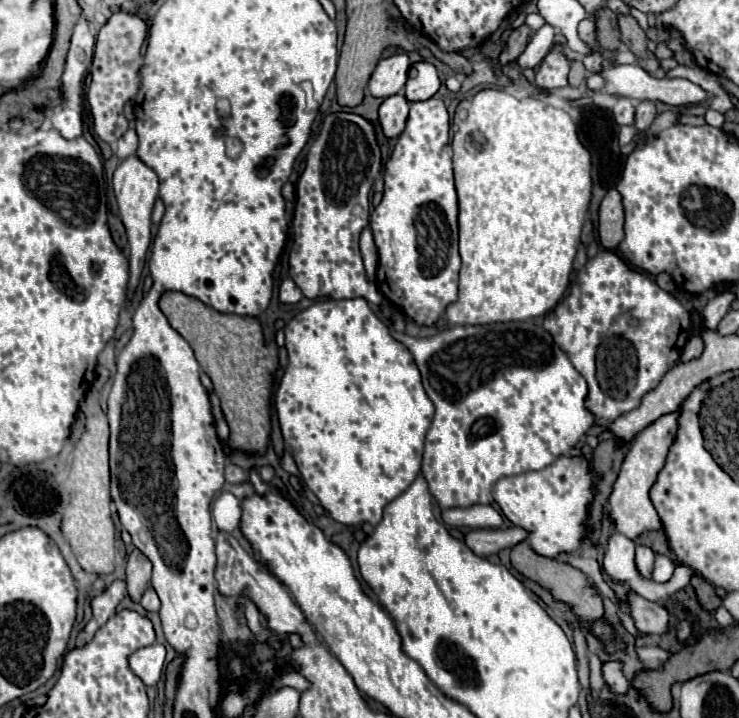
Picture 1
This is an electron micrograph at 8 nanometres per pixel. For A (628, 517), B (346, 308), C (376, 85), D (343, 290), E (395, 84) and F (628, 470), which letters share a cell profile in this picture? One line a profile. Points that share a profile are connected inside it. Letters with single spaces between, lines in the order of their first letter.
A F
B
C E
D

